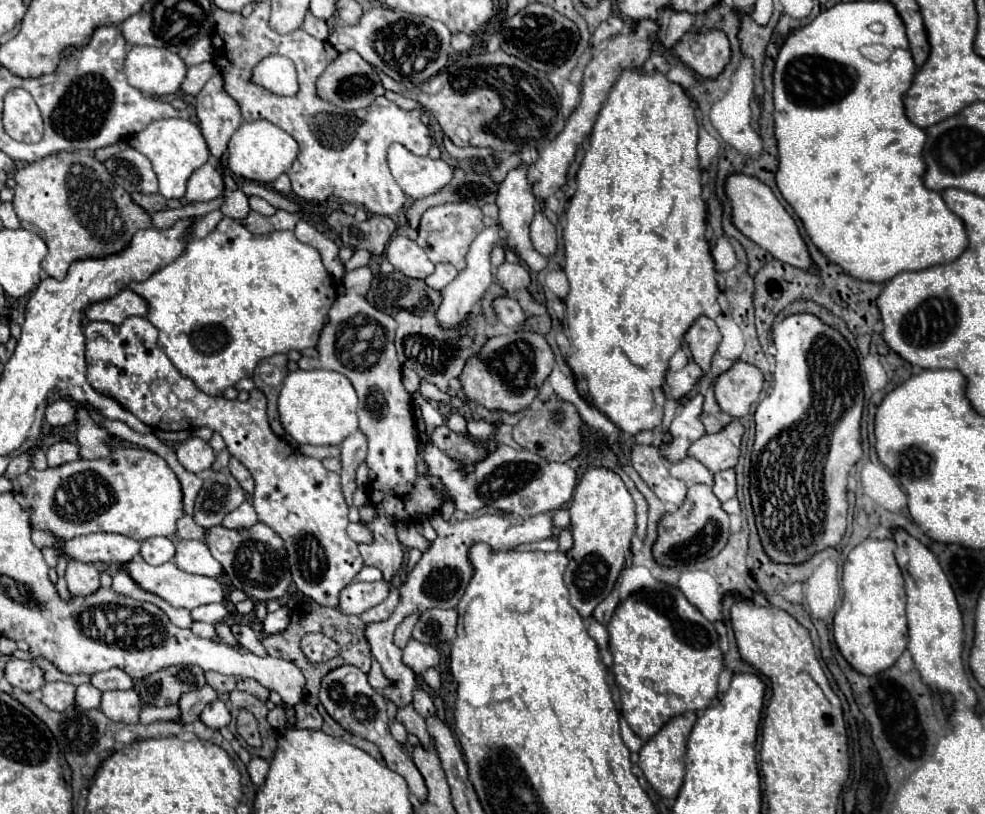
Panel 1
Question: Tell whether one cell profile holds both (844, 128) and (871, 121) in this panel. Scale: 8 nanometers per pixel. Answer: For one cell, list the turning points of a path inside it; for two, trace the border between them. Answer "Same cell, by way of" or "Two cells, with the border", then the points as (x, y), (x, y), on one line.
Same cell, by way of (858, 128)

